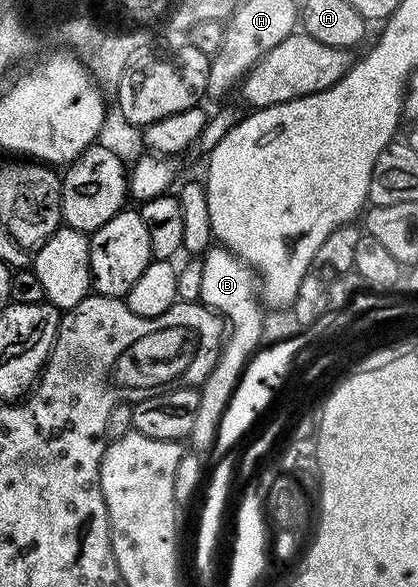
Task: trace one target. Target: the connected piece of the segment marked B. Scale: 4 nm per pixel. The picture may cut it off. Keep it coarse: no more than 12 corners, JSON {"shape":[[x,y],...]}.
{"shape":[[223,246],[203,253],[199,299],[230,325],[198,388],[190,443],[215,445],[265,312],[257,277]]}

